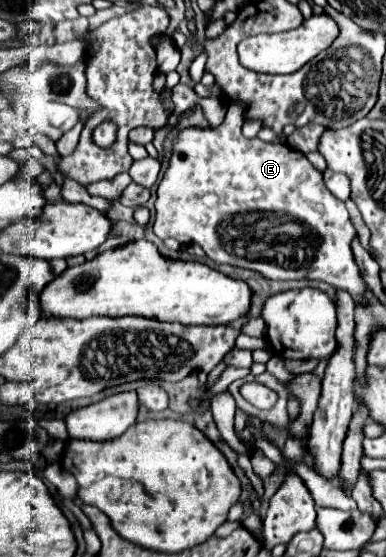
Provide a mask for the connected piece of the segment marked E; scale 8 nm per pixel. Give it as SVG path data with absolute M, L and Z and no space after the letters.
M232 103L228 107L228 113L226 113L226 119L218 125L218 127L186 127L182 129L176 137L174 137L174 145L172 145L172 157L170 157L170 165L158 185L158 191L156 191L156 221L154 221L154 233L156 237L160 239L176 239L180 243L196 243L200 245L206 255L214 261L214 263L228 263L228 265L236 265L236 267L244 267L244 269L252 269L252 271L258 271L262 273L264 277L268 279L274 279L274 281L288 281L288 279L316 279L316 281L324 281L328 285L332 285L334 289L340 289L340 291L348 291L354 299L354 305L356 303L364 303L364 279L360 275L360 269L354 261L354 255L352 255L352 241L356 237L356 229L350 221L350 215L346 211L346 205L344 201L336 199L328 187L324 185L324 179L322 179L322 173L316 171L312 167L312 163L306 159L306 155L302 155L300 151L294 151L290 149L288 145L282 145L282 143L264 143L260 141L258 137L254 139L246 139L242 135L242 111L236 103Z

